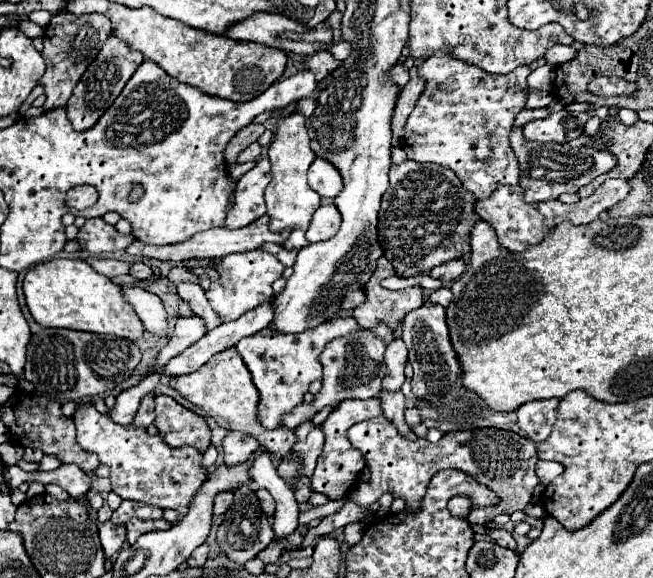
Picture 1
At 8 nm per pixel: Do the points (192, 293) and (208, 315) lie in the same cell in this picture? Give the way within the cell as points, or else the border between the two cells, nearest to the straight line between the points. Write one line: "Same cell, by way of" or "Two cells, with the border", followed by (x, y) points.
Same cell, by way of (202, 303)

